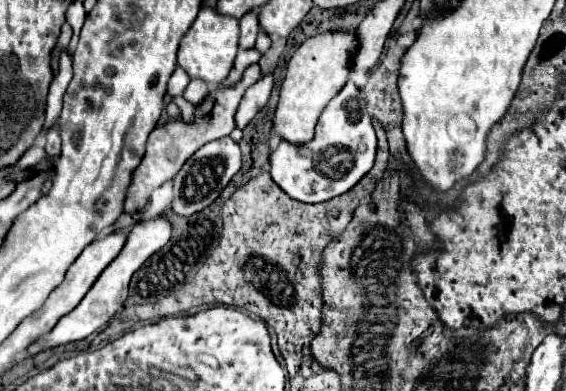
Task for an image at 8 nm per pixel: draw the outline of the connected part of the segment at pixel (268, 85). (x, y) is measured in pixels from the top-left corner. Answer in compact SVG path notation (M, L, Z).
M264 76L258 80L258 84L250 86L236 110L236 128L244 130L244 126L256 116L258 110L262 110L270 98L270 90L272 90L272 76Z

